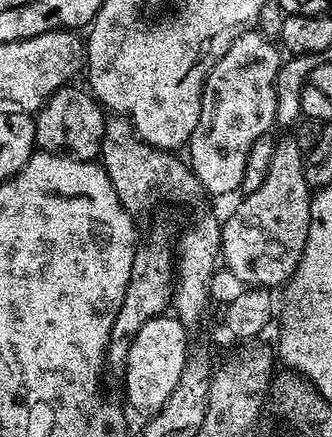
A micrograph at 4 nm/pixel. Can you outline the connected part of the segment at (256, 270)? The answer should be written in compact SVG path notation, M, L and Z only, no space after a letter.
M286 133L286 136L280 137L275 145L274 156L270 159L266 180L262 181L258 189L243 196L243 201L221 222L221 260L243 286L279 288L292 278L297 265L300 264L301 255L305 251L306 237L309 236L312 196L312 189L305 179L304 156L298 147L295 134Z

